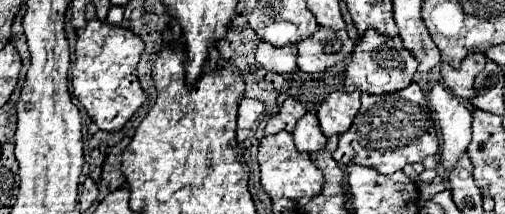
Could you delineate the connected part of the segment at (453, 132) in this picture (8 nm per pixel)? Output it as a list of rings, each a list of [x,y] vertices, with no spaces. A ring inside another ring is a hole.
[[[435,84],[431,88],[429,100],[433,104],[433,110],[437,114],[441,134],[443,134],[441,166],[437,170],[447,180],[459,154],[465,152],[471,142],[471,112],[465,108],[465,104],[457,96],[445,90],[443,84]]]

